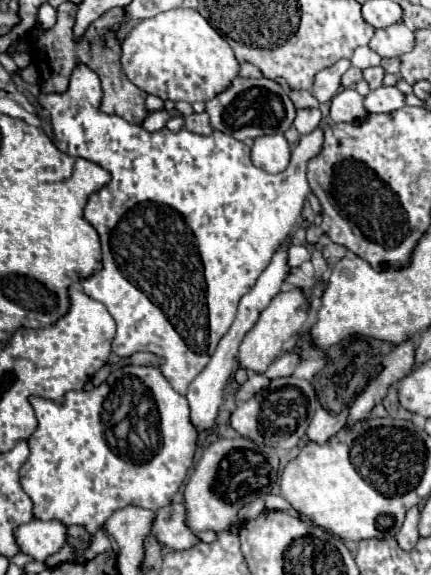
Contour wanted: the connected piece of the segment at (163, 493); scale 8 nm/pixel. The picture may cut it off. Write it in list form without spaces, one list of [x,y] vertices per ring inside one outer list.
[[[135,367],[139,369],[139,403],[151,403],[155,407],[155,419],[159,419],[159,447],[155,447],[155,455],[151,459],[143,459],[143,463],[131,463],[121,459],[113,453],[111,447],[107,447],[107,439],[103,435],[103,419],[99,419],[99,411],[103,409],[103,399],[111,393],[111,385],[105,381],[99,387],[91,391],[69,391],[63,399],[63,403],[55,403],[51,399],[43,399],[37,395],[29,397],[29,403],[35,409],[37,415],[37,429],[27,439],[31,455],[21,467],[21,487],[33,501],[33,517],[41,521],[61,521],[63,525],[81,525],[90,535],[94,535],[105,525],[105,521],[121,507],[135,505],[143,509],[157,511],[159,507],[165,507],[171,503],[171,497],[179,491],[183,479],[189,473],[189,467],[193,465],[193,457],[197,451],[199,433],[191,423],[189,417],[189,403],[183,395],[173,391],[169,381],[161,375],[161,371],[155,371],[155,367]]]

